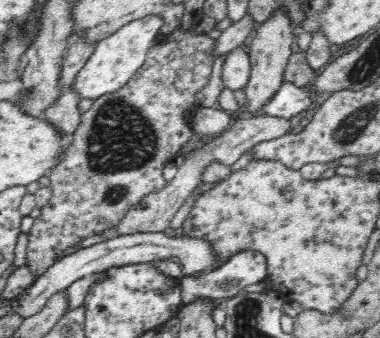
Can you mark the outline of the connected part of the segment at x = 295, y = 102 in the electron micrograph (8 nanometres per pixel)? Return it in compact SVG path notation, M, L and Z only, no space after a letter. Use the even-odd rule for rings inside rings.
M284 80L280 89L264 104L262 110L269 115L292 120L296 114L307 110L312 103L311 99L302 87Z

